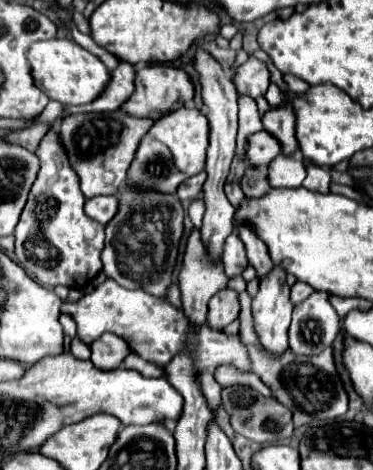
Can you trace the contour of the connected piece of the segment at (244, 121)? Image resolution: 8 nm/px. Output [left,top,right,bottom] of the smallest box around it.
[237,97,261,155]

